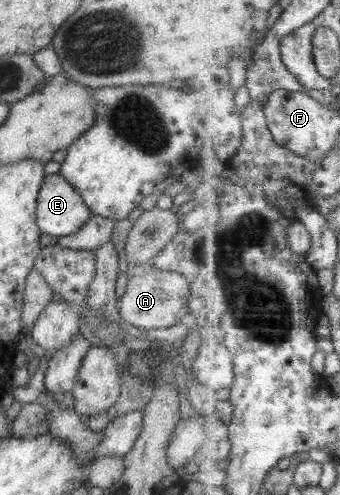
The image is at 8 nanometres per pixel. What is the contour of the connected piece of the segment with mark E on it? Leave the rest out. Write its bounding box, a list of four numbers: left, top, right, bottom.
[35,173,92,236]

